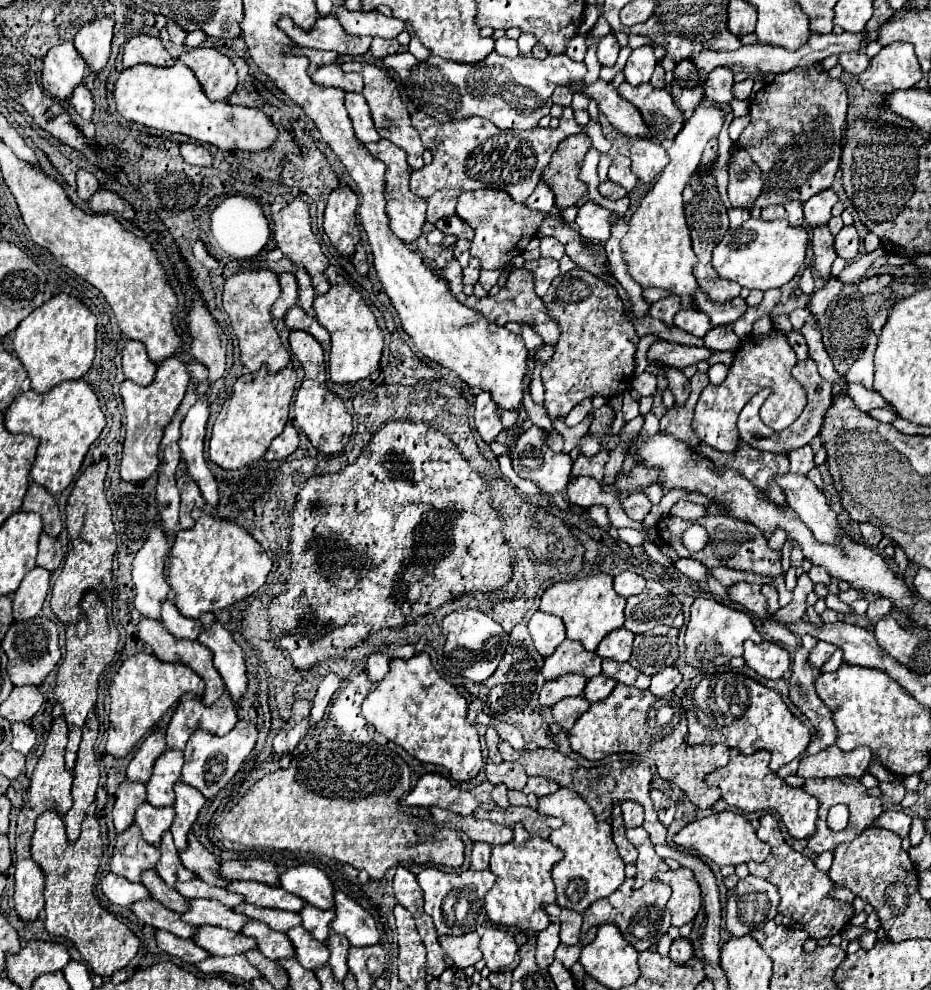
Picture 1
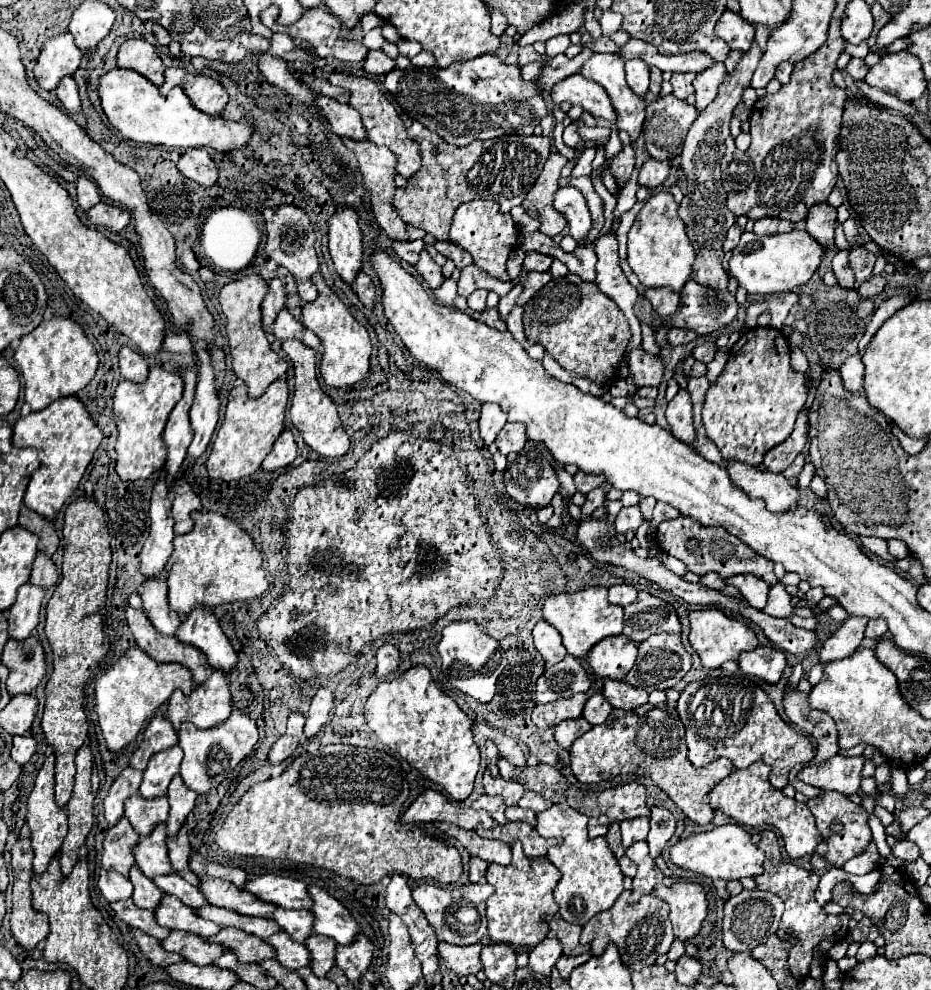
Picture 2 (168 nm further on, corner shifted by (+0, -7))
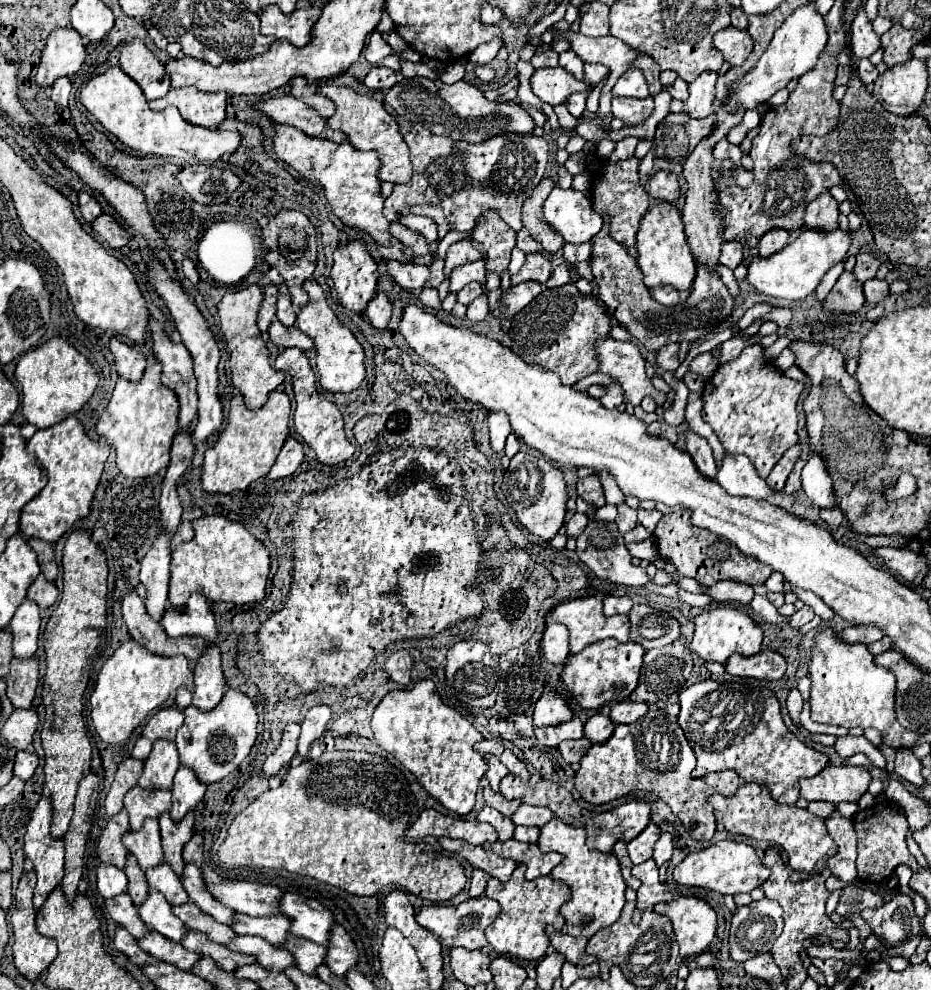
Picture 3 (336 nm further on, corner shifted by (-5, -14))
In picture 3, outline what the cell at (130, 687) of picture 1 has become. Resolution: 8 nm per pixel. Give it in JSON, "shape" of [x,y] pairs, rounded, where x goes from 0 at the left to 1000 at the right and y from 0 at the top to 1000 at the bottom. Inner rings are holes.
{"shape":[[[145,646],[130,651],[130,655],[124,657],[124,661],[111,671],[104,683],[104,693],[96,705],[104,741],[115,752],[132,752],[139,747],[143,737],[192,693],[199,693],[201,697],[207,695],[207,677],[197,663],[166,663]]]}

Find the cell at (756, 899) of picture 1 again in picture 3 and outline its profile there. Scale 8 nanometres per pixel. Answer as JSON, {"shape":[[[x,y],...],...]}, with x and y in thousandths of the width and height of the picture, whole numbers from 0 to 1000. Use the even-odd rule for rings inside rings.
{"shape":[[[815,909],[815,911],[807,911],[805,915],[794,915],[792,921],[787,923],[785,929],[785,939],[783,939],[783,964],[787,970],[792,972],[800,972],[813,964],[826,962],[828,956],[832,954],[832,949],[837,947],[841,939],[841,919],[835,911],[830,909]]]}

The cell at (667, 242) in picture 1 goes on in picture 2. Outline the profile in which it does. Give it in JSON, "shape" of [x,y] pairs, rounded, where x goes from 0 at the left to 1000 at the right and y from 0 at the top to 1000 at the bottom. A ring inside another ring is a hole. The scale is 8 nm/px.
{"shape":[[[718,193],[700,197],[685,215],[675,235],[675,266],[692,290],[720,290],[730,294],[741,282],[748,254],[728,219],[728,205]]]}

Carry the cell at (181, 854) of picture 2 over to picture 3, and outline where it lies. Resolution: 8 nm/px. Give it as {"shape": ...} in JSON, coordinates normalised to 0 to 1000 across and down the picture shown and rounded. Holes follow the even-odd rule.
{"shape":[[[175,822],[175,828],[171,828],[171,834],[173,834],[177,871],[190,881],[190,885],[197,885],[199,871],[197,871],[194,861],[197,861],[199,851],[203,851],[207,844],[207,822],[201,822],[201,826],[192,830],[192,834],[184,830],[182,822]]]}

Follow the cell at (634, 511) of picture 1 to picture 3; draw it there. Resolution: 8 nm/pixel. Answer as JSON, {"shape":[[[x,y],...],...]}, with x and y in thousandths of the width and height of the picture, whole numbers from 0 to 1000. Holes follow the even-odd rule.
{"shape":[[[665,509],[665,511],[663,511],[663,517],[665,517],[665,521],[663,521],[661,529],[665,531],[665,537],[667,537],[667,539],[680,535],[680,533],[686,529],[686,527],[684,527],[684,515],[676,513],[673,509]]]}

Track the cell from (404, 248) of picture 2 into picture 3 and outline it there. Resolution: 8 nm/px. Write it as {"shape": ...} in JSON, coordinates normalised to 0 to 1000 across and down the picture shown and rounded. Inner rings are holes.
{"shape":[[[424,240],[424,244],[420,244],[418,248],[407,248],[407,255],[409,255],[409,259],[416,261],[416,263],[431,263],[431,265],[444,267],[444,263],[433,257],[433,246],[431,246],[426,240]]]}

